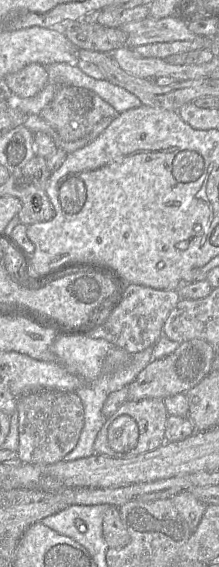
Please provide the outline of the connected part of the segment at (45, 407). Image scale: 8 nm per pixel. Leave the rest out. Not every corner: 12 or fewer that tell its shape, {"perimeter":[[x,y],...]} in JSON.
{"perimeter":[[76,392],[17,398],[18,459],[54,464],[77,445]]}

